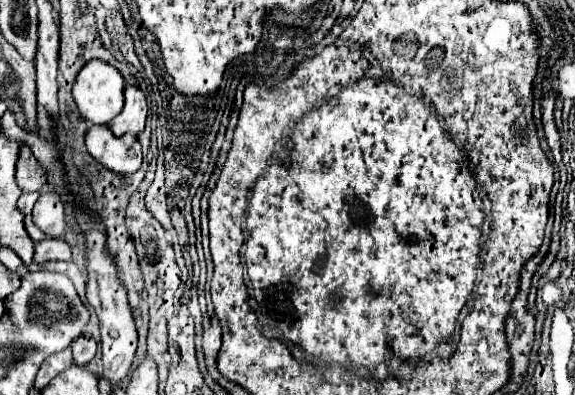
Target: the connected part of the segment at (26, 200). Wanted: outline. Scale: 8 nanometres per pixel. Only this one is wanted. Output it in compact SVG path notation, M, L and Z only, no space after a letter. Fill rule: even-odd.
M23 193L23 195L21 195L21 201L19 201L19 209L21 209L25 215L31 215L33 205L37 203L37 199L39 199L39 193Z

